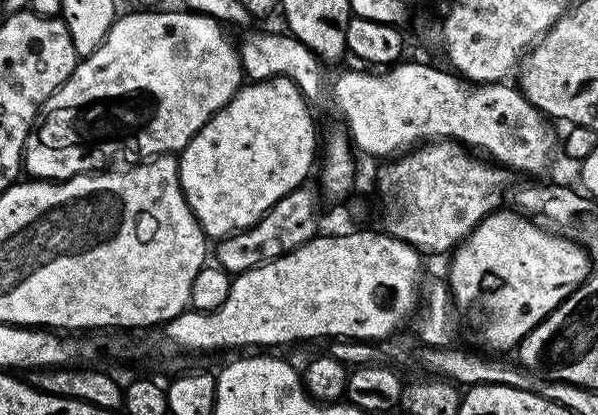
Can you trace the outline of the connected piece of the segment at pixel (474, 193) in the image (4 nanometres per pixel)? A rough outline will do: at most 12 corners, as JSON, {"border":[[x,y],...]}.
{"border":[[452,139],[379,169],[386,234],[449,252],[512,175]]}

